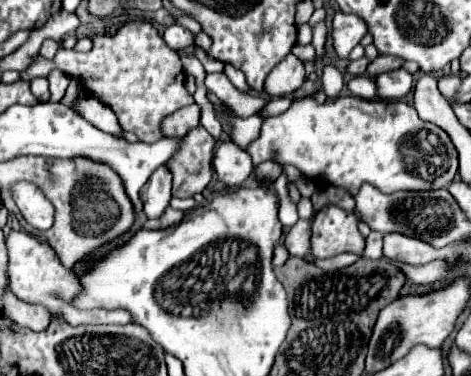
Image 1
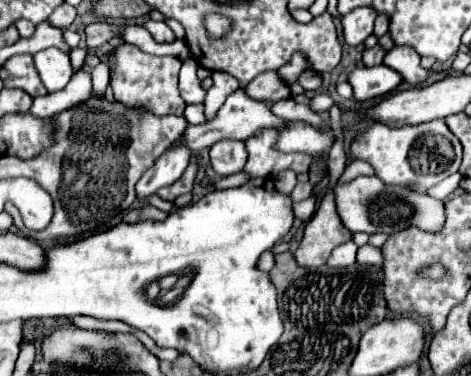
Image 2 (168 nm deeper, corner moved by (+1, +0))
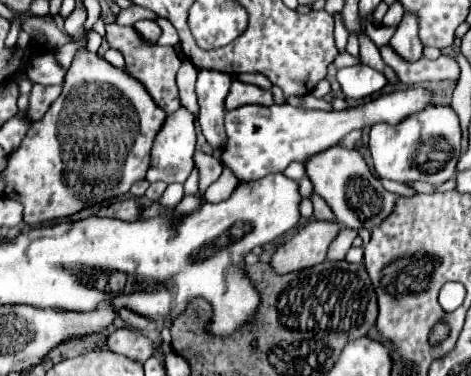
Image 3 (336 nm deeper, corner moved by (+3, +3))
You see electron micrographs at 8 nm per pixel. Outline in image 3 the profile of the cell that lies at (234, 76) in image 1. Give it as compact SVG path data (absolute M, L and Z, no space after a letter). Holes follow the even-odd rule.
M407 88L401 92L379 96L365 106L355 106L343 112L323 112L295 108L291 104L271 106L241 106L225 113L227 144L221 154L221 163L233 172L243 184L259 180L269 174L283 172L291 162L305 162L309 156L335 146L351 130L363 130L377 122L399 124L403 118L423 110L431 102L431 92L423 88Z

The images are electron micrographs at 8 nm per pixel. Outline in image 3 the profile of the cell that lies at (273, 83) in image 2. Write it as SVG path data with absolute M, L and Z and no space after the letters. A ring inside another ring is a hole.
M233 82L231 84L231 90L225 98L225 110L235 110L243 104L261 104L261 106L267 106L267 104L273 104L273 96L269 90L261 90L253 84L243 84L243 82Z

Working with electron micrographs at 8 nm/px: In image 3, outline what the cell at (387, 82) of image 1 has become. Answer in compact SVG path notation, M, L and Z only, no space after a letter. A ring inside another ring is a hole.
M355 64L349 68L337 70L337 82L341 84L343 94L353 100L371 96L387 84L387 80L381 72L377 72L369 66L363 66L363 64Z

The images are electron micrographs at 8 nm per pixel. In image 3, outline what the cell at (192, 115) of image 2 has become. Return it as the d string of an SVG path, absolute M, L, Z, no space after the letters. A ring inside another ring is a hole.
M183 58L181 60L181 68L177 72L177 88L179 88L179 100L181 106L185 106L189 112L197 114L199 106L197 106L197 94L195 94L195 78L197 78L197 70L195 66Z

